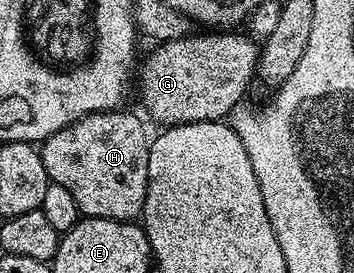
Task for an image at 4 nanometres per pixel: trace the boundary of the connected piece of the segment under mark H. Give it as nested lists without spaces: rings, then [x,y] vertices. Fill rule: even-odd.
[[[127,110],[98,111],[96,115],[89,115],[78,123],[70,123],[56,135],[50,135],[43,140],[41,144],[42,157],[47,164],[50,182],[65,185],[65,189],[69,189],[73,201],[77,201],[80,216],[124,221],[135,221],[142,216],[149,173],[149,134],[147,135],[146,129],[143,128],[142,121]],[[83,131],[87,134],[87,143],[83,143]]]

